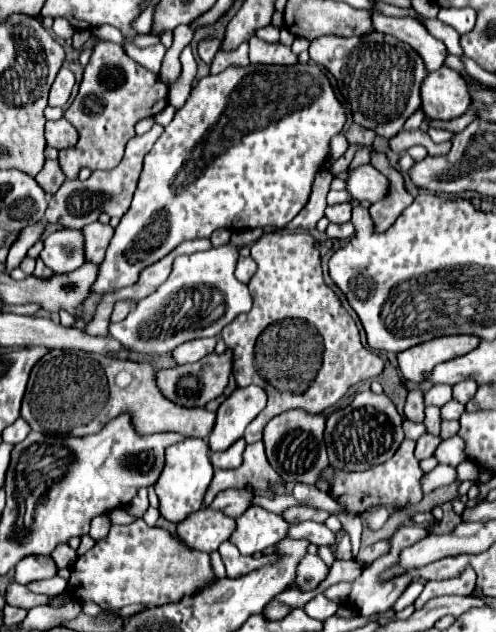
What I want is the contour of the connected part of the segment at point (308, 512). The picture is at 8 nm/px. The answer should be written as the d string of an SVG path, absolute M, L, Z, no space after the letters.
M297 506L297 508L289 508L283 512L283 518L287 518L287 522L303 522L303 520L315 520L315 522L325 522L329 518L329 512L313 508L313 506Z

